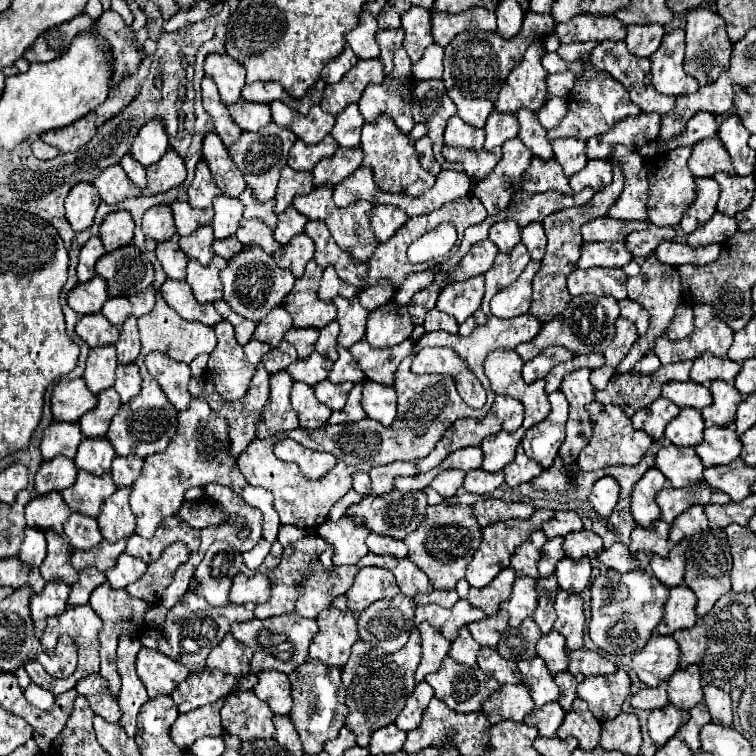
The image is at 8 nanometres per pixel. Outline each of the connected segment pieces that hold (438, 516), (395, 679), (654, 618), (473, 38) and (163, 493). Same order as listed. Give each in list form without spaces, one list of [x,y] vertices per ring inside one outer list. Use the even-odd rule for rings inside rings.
[[[430,505],[426,511],[426,519],[420,523],[416,531],[406,535],[404,543],[408,545],[408,559],[420,567],[434,589],[452,591],[460,579],[466,577],[468,561],[476,553],[482,541],[482,529],[472,513],[470,505]]]
[[[412,627],[410,641],[400,651],[390,655],[382,649],[370,649],[366,655],[352,655],[342,667],[342,683],[348,705],[346,727],[356,735],[358,747],[368,747],[370,735],[376,729],[394,723],[398,713],[404,709],[404,701],[414,691],[414,671],[420,663],[420,651],[420,635],[418,629]]]
[[[604,569],[592,581],[592,621],[588,625],[590,639],[610,655],[632,655],[644,647],[654,627],[664,617],[664,603],[668,601],[668,587],[664,587],[650,571],[618,573]]]
[[[526,13],[522,31],[512,39],[502,39],[496,33],[488,31],[466,31],[456,35],[452,43],[444,49],[444,87],[458,107],[458,117],[472,127],[484,127],[488,115],[494,109],[494,99],[504,85],[508,73],[522,61],[524,51],[536,39],[542,39],[554,31],[552,15],[536,15]]]
[[[192,399],[190,407],[186,411],[178,413],[178,431],[172,437],[170,445],[166,451],[148,455],[144,459],[144,469],[142,475],[134,481],[132,485],[132,495],[130,495],[130,507],[136,517],[136,533],[140,537],[152,539],[156,533],[156,527],[166,519],[178,513],[184,493],[190,487],[204,487],[208,483],[220,483],[230,487],[236,495],[240,495],[248,505],[260,509],[264,513],[264,539],[270,543],[278,535],[278,525],[280,519],[276,515],[276,509],[272,505],[272,493],[262,489],[262,487],[252,487],[244,481],[240,475],[236,461],[228,455],[228,431],[226,431],[226,421],[214,415],[214,411],[208,407],[204,399]]]

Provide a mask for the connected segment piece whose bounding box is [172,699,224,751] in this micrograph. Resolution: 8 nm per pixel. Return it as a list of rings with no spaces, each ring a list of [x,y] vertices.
[[[216,701],[212,705],[198,707],[196,711],[180,713],[176,723],[172,725],[172,741],[182,749],[190,749],[190,745],[200,739],[200,737],[218,737],[222,735],[222,725],[220,725],[220,707],[222,701]]]

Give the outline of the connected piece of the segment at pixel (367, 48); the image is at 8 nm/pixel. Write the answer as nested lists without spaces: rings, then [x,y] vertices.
[[[364,9],[358,21],[358,27],[346,33],[346,41],[352,47],[352,51],[360,57],[360,59],[370,59],[370,57],[378,57],[378,45],[374,41],[374,35],[378,31],[376,25],[376,17]]]

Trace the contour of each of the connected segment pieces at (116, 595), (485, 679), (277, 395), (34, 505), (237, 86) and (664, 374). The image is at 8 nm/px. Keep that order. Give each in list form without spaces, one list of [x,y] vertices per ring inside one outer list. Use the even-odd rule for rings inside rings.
[[[102,583],[100,587],[96,587],[90,595],[90,607],[98,613],[98,617],[102,619],[104,627],[100,631],[100,675],[104,679],[108,679],[108,689],[112,691],[112,695],[118,695],[120,691],[120,675],[116,671],[116,647],[118,647],[118,637],[122,633],[130,633],[130,635],[142,635],[146,631],[144,625],[144,611],[148,609],[148,603],[144,603],[142,599],[136,599],[132,595],[128,595],[124,589],[112,589],[108,583]]]
[[[446,657],[442,669],[428,675],[426,681],[434,689],[436,699],[442,699],[448,707],[452,707],[454,711],[460,711],[460,713],[480,711],[482,705],[496,693],[496,689],[500,689],[500,683],[496,683],[496,679],[484,675],[480,671],[480,667],[464,667],[464,665],[456,663],[452,657]]]
[[[286,371],[270,375],[270,399],[256,425],[258,439],[266,439],[266,437],[272,437],[274,433],[298,427],[296,411],[292,411],[292,405],[290,405],[292,383],[294,381]]]
[[[52,491],[44,497],[34,497],[26,507],[26,523],[28,527],[36,527],[42,531],[52,529],[54,533],[62,533],[64,523],[72,515],[68,503],[60,493]]]
[[[218,53],[208,55],[204,61],[204,75],[214,79],[224,105],[232,105],[242,97],[246,71],[232,57]]]
[[[692,361],[662,365],[652,375],[614,375],[604,391],[596,391],[596,401],[604,405],[618,405],[632,417],[638,409],[648,407],[656,397],[660,397],[662,385],[668,381],[690,381]]]

